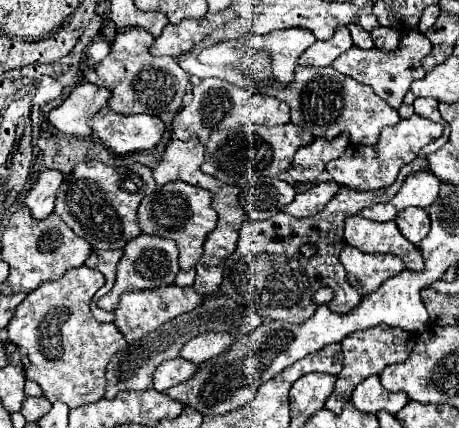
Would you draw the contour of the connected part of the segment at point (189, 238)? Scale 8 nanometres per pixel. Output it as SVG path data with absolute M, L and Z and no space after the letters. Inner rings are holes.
M170 182L156 194L146 196L138 208L138 220L144 234L170 238L180 250L180 270L194 268L196 260L202 256L202 244L206 236L216 228L218 214L210 204L210 192L186 182Z

